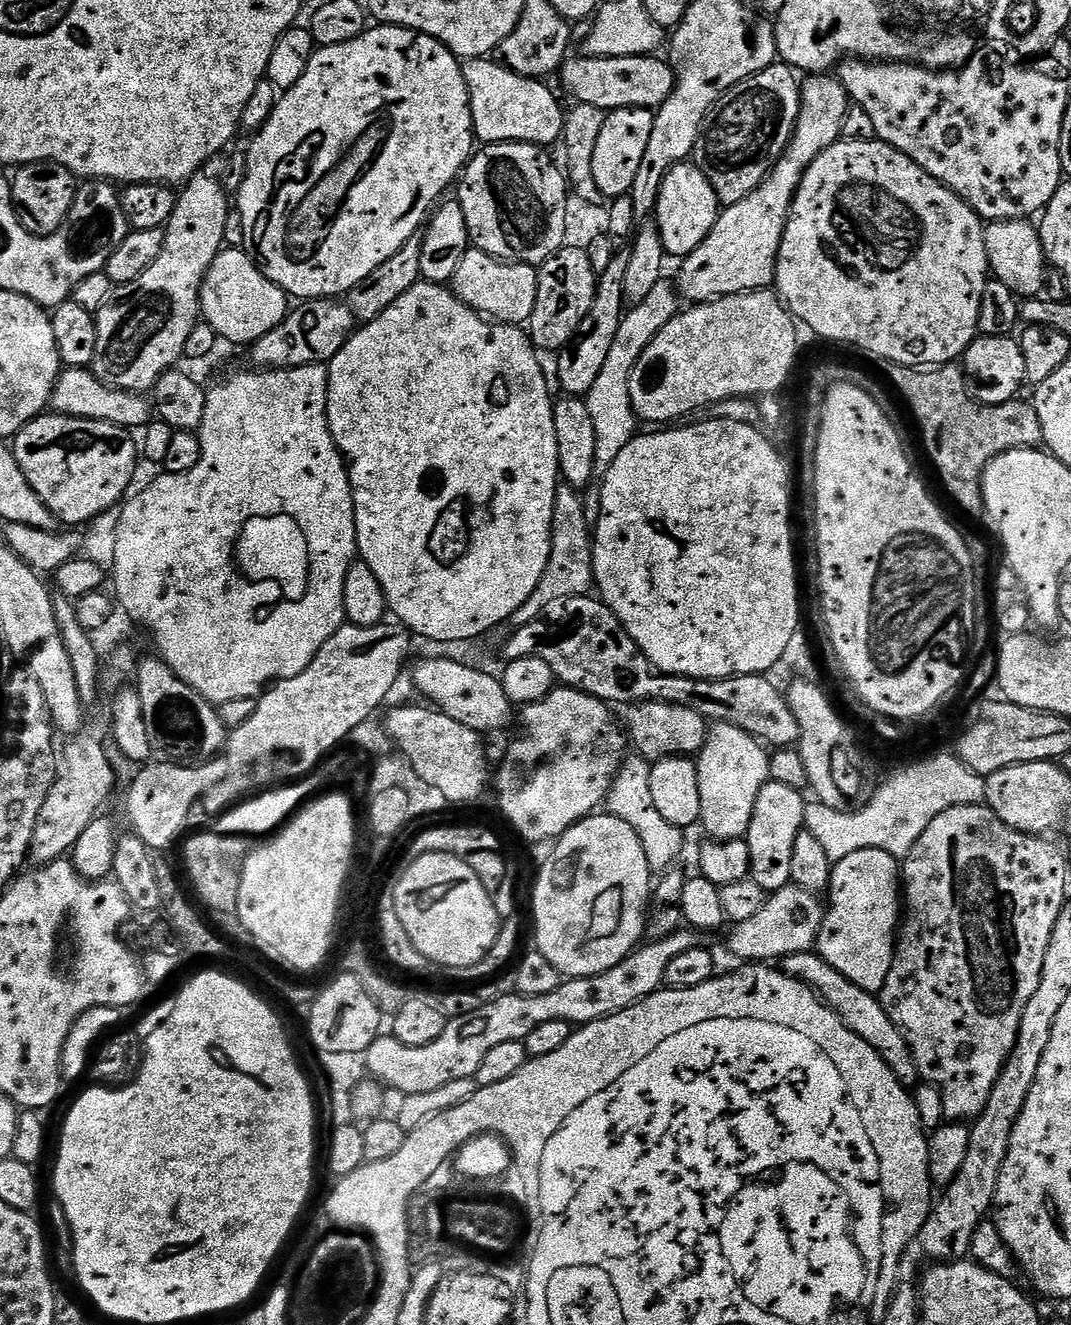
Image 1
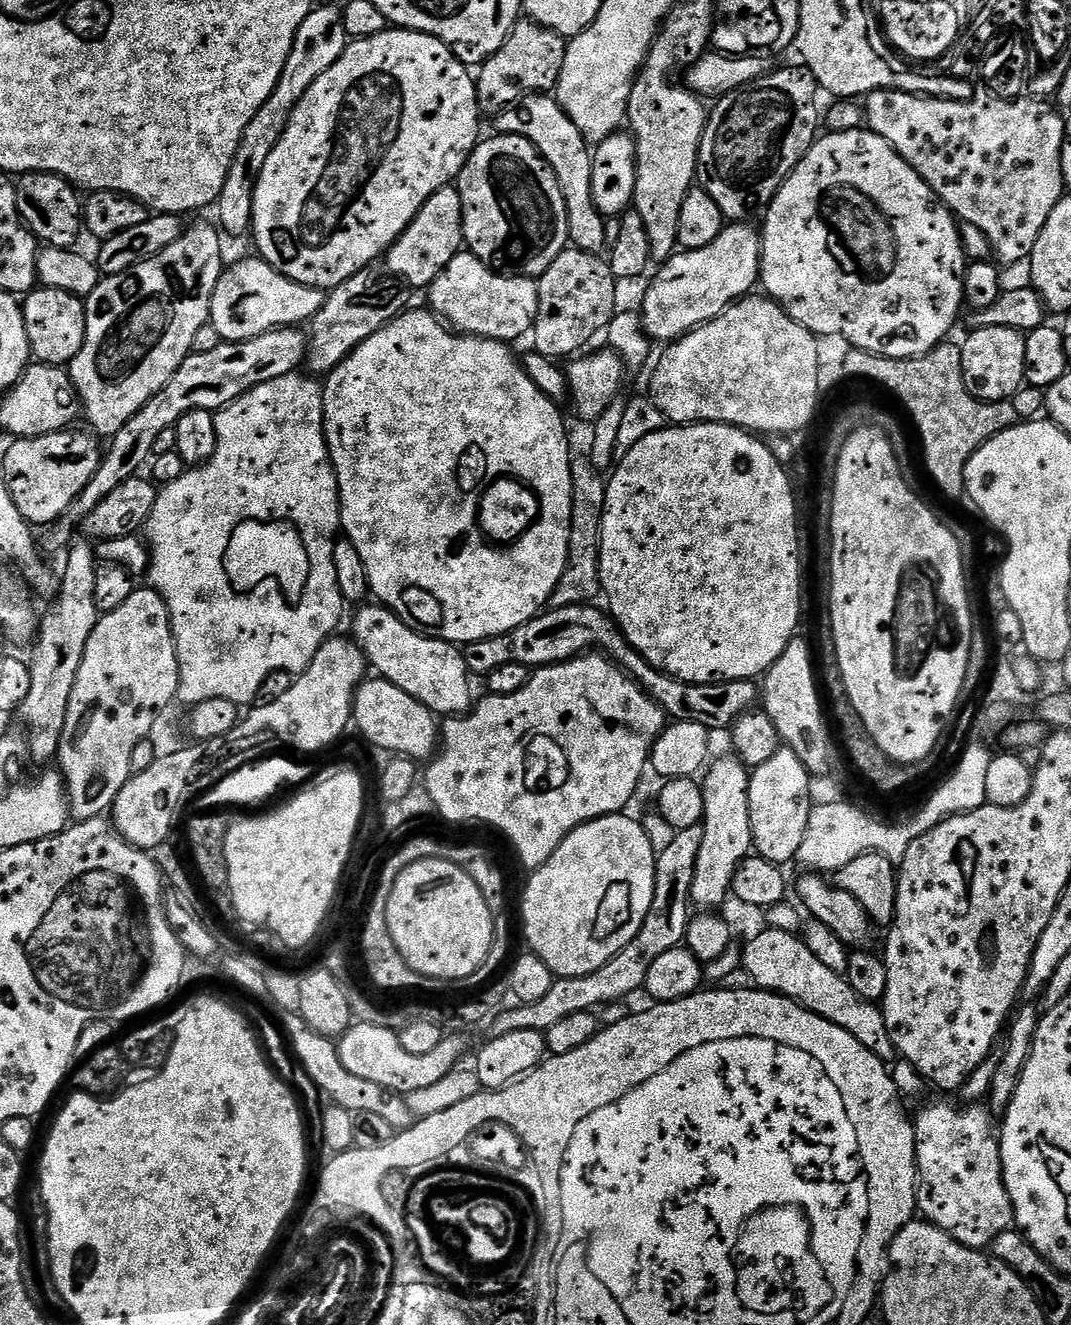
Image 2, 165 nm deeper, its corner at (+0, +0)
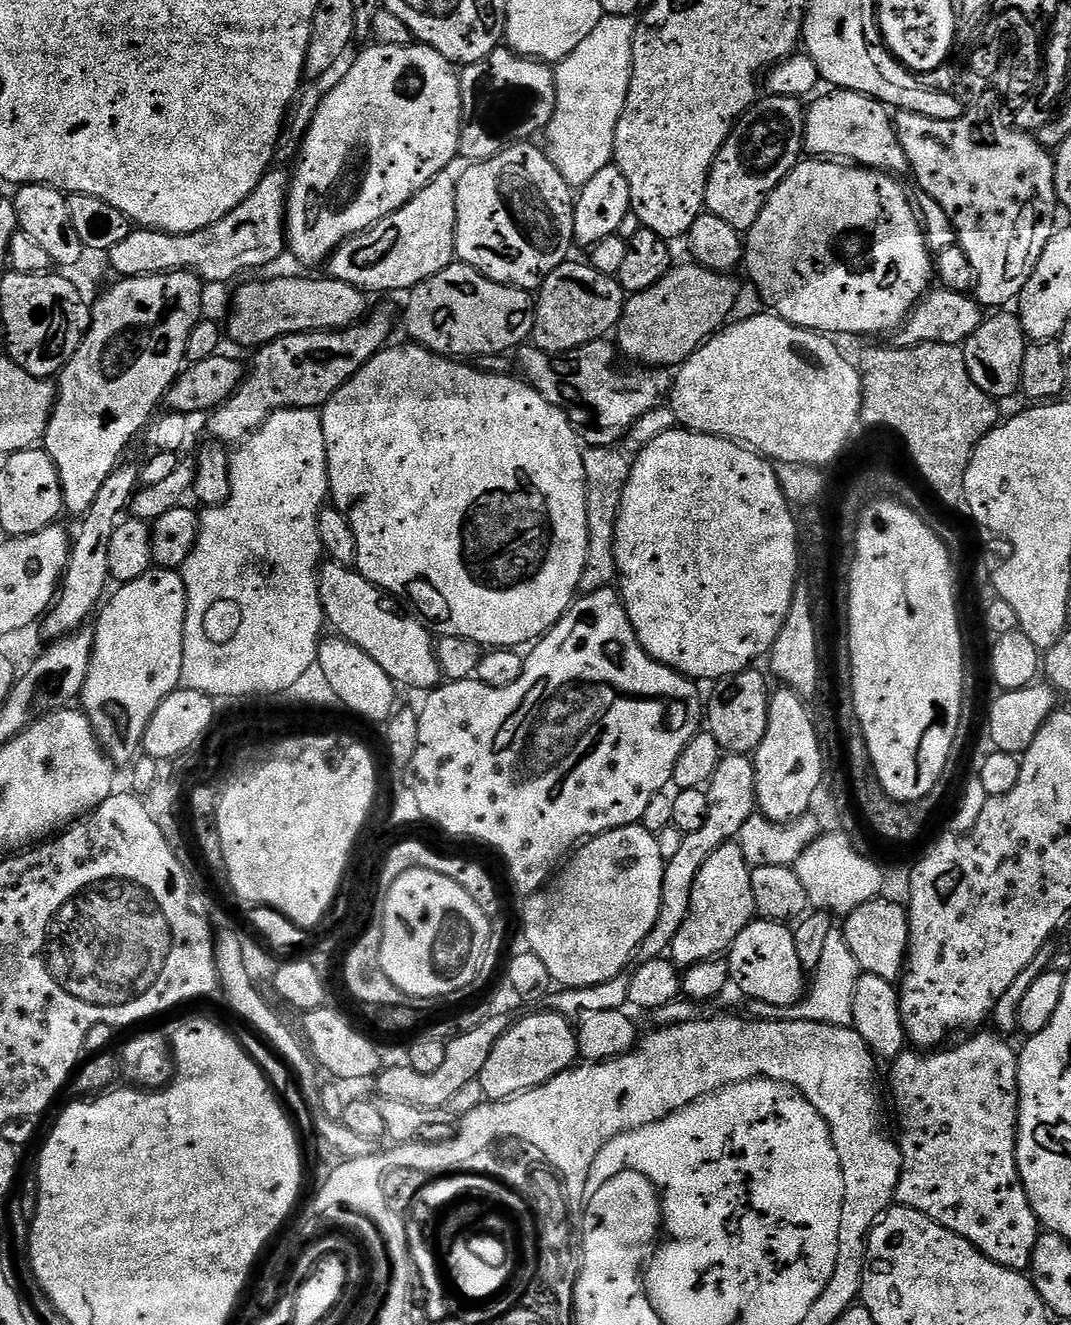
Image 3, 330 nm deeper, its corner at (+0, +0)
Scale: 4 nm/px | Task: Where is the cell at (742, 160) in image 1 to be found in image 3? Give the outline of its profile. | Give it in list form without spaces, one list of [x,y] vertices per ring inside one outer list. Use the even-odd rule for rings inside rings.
[[[761,95],[756,103],[735,121],[728,139],[720,147],[708,175],[704,206],[738,230],[754,226],[768,200],[768,193],[796,167],[802,156],[806,108],[795,96]]]

